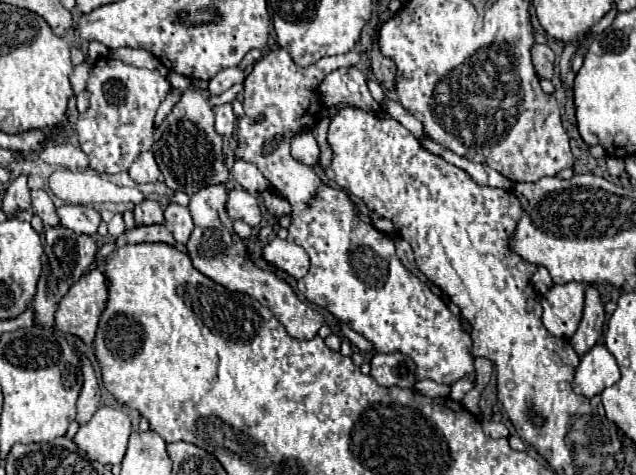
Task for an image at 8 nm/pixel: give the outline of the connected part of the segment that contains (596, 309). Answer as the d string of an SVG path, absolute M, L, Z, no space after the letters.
M587 286L583 320L581 320L577 332L573 334L573 338L569 340L573 350L579 356L589 352L597 344L599 336L603 334L603 324L605 324L605 310L603 310L603 304L599 300L599 292L593 286Z

